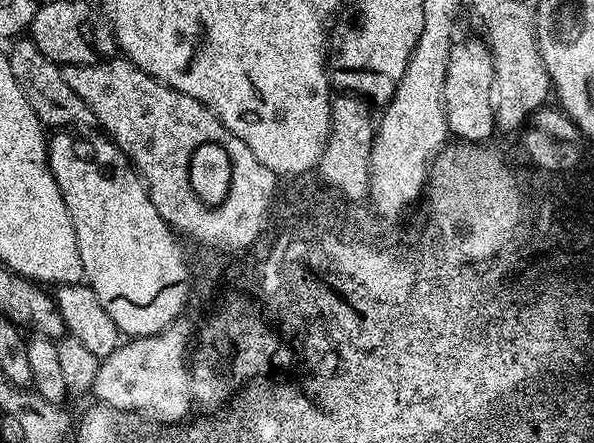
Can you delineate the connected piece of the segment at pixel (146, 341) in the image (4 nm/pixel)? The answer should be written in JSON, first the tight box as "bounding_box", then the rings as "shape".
{"bounding_box":[91,320,229,424],"shape":[[[178,320],[159,334],[122,341],[121,345],[115,348],[115,352],[111,352],[111,356],[100,359],[91,394],[92,397],[97,397],[98,403],[114,410],[139,410],[161,422],[177,424],[188,419],[185,417],[192,410],[216,412],[226,405],[229,378],[216,369],[208,369],[196,370],[195,367],[189,366],[189,326],[185,320]]]}

